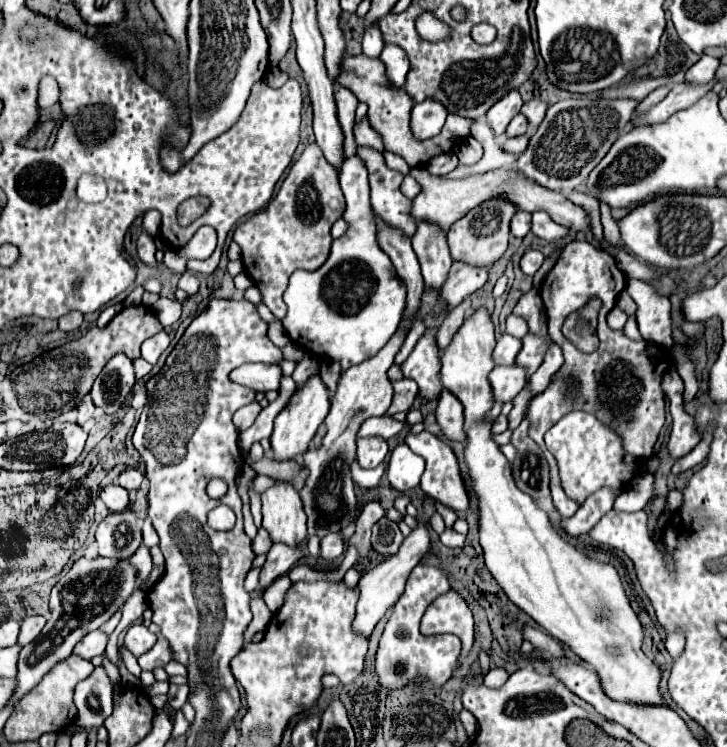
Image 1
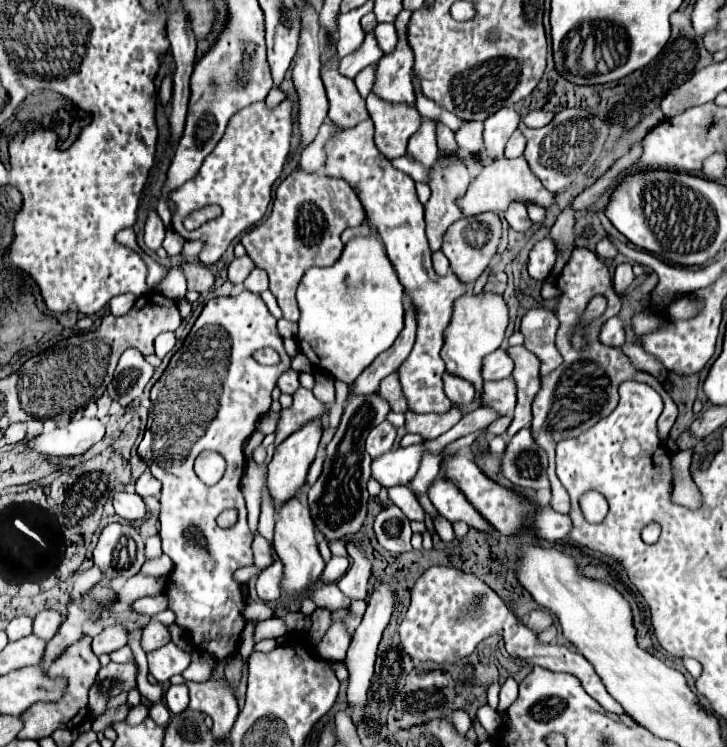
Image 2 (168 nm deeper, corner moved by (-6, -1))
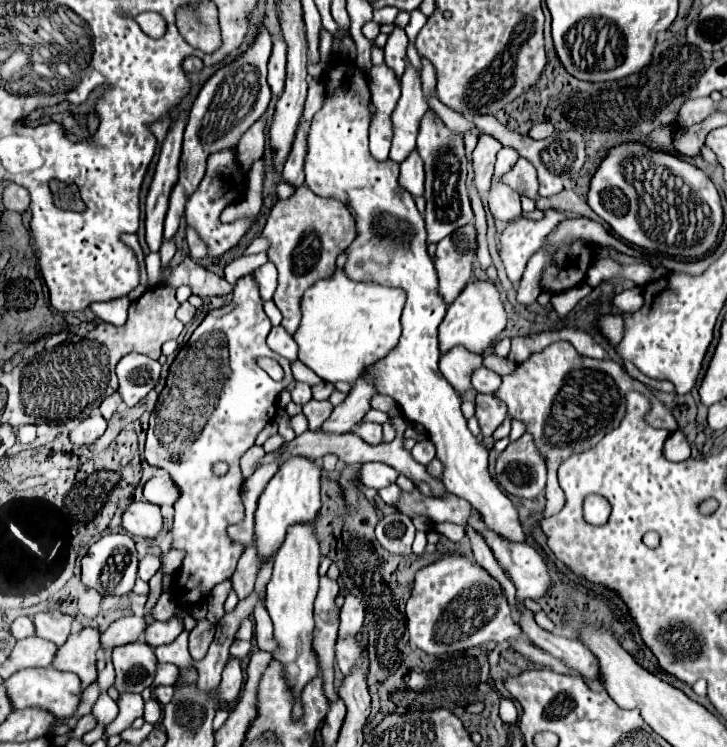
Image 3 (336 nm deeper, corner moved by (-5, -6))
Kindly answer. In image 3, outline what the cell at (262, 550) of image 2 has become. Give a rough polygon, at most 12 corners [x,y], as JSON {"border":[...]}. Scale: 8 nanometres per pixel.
{"border":[[248,546],[232,576],[234,592],[246,598],[260,570],[256,546]]}

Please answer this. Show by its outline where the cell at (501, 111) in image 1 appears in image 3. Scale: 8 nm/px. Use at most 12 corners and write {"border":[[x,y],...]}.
{"border":[[480,134],[472,152],[474,186],[486,194],[502,144]]}

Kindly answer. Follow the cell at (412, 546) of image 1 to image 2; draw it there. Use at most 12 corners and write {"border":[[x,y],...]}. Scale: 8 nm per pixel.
{"border":[[385,583],[367,601],[349,645],[347,703],[365,717],[373,665],[395,599]]}

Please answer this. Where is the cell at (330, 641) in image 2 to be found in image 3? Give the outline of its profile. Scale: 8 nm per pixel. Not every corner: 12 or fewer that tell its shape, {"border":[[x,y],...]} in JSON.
{"border":[[356,634],[336,640],[336,666],[344,676],[360,658]]}

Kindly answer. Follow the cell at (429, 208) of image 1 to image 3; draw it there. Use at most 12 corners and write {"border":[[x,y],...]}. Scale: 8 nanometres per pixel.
{"border":[[520,158],[500,176],[522,196],[538,200],[536,170]]}

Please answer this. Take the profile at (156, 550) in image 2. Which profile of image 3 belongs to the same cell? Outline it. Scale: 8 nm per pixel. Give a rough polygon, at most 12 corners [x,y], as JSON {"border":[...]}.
{"border":[[148,554],[140,560],[138,576],[150,580],[158,568],[160,558]]}

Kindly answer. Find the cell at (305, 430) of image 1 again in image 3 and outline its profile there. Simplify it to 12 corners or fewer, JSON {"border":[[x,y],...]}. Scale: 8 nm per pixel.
{"border":[[290,456],[256,510],[256,548],[266,560],[294,522],[320,510],[322,468]]}

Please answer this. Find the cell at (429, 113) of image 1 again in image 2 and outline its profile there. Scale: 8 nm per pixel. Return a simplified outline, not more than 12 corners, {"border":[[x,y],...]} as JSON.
{"border":[[423,119],[407,155],[427,169],[435,163],[435,123]]}

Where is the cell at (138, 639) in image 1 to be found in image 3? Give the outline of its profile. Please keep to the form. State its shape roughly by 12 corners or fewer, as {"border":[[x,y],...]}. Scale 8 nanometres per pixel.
{"border":[[184,610],[168,622],[152,622],[144,632],[152,648],[172,644],[182,628]]}

